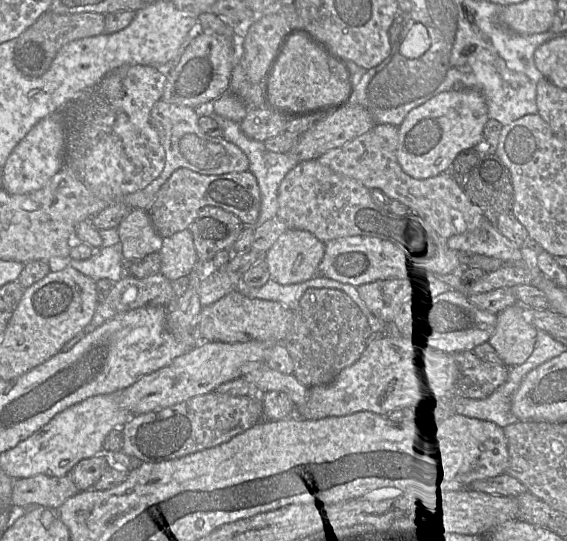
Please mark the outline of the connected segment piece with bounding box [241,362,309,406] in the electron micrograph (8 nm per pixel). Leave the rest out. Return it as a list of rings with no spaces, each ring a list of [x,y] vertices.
[[[265,362],[245,364],[242,367],[241,377],[253,384],[258,394],[269,391],[282,391],[288,394],[296,406],[305,404],[308,399],[309,387],[300,383],[295,375],[276,371]]]

